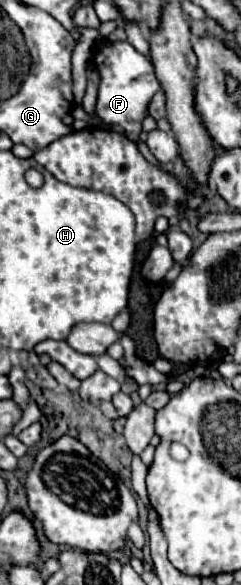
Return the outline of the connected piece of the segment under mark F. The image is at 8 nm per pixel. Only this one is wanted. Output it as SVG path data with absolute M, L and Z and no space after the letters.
M128 41L100 43L92 55L94 69L102 69L102 85L98 85L96 114L106 125L118 125L130 141L138 141L142 131L142 121L148 115L148 103L160 89L154 73L154 65L148 57L140 55Z

